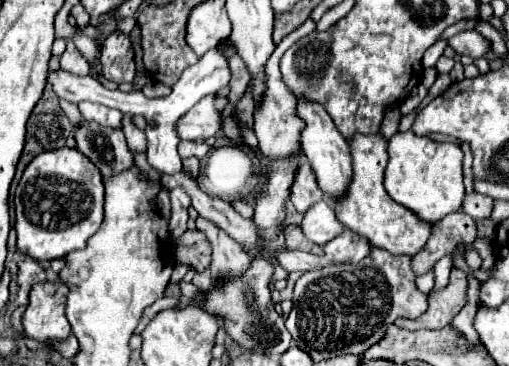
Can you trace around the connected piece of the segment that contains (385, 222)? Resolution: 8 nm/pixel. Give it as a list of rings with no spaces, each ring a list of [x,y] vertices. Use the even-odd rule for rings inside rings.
[[[355,134],[349,140],[351,150],[351,164],[353,164],[353,176],[347,186],[345,196],[341,196],[335,204],[335,214],[341,220],[343,226],[349,230],[363,234],[373,246],[383,248],[391,254],[411,254],[415,256],[429,238],[431,226],[421,224],[417,216],[409,216],[405,208],[397,208],[393,200],[389,200],[389,194],[383,188],[383,170],[387,166],[387,140],[379,134]]]

